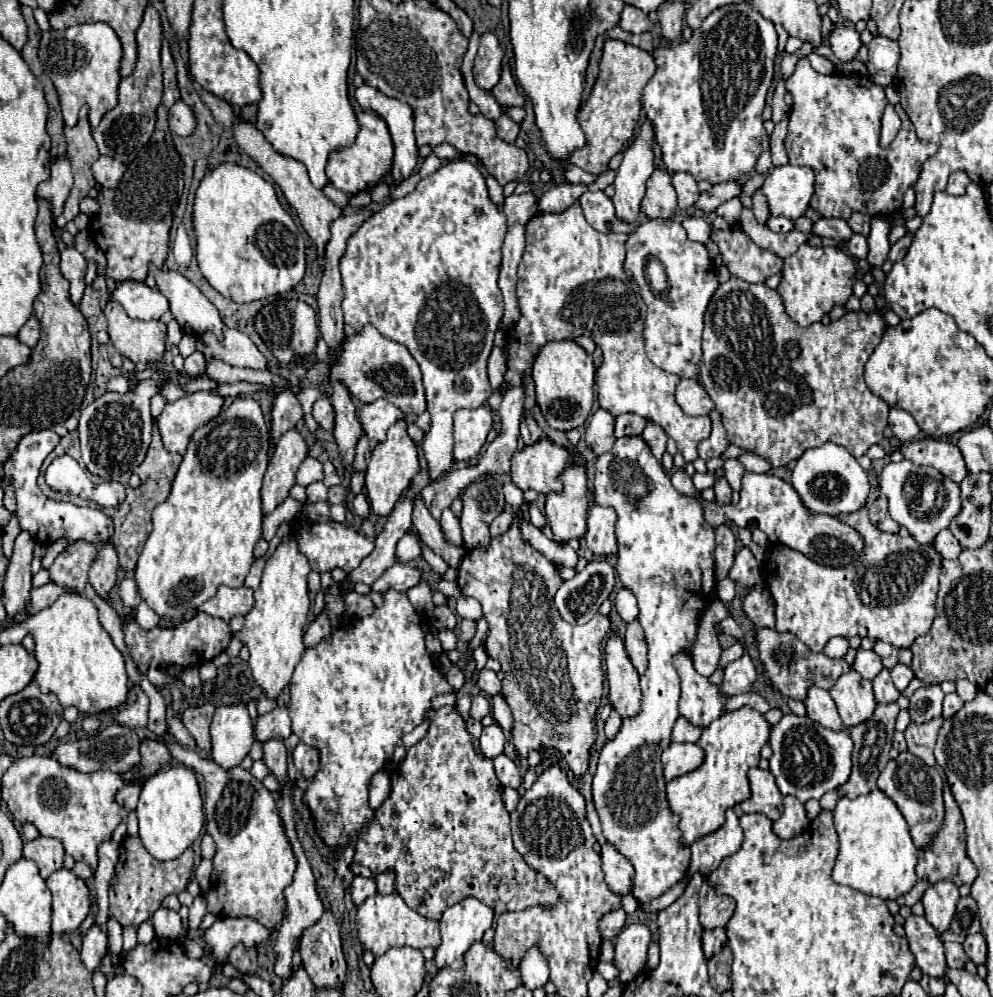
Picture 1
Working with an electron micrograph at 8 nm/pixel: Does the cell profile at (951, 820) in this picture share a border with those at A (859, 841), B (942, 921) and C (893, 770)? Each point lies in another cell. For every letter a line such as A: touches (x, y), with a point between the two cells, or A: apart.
A: touches (915, 874)
B: touches (936, 882)
C: touches (942, 820)

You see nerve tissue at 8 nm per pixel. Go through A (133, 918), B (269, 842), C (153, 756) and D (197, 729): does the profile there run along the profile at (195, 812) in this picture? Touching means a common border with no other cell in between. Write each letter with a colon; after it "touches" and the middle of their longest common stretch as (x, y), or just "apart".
A: touches (155, 857)
B: touches (203, 810)
C: touches (162, 768)
D: apart

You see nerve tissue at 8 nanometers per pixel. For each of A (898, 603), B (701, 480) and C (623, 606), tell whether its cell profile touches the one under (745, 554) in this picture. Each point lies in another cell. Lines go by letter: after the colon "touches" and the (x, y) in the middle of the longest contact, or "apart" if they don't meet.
A: touches (762, 574)
B: apart
C: apart

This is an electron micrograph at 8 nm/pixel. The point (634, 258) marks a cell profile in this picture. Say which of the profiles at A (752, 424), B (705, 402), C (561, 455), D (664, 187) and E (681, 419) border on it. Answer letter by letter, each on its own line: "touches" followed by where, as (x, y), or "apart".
A: touches (703, 330)
B: touches (689, 378)
C: apart
D: touches (662, 218)
E: touches (645, 314)

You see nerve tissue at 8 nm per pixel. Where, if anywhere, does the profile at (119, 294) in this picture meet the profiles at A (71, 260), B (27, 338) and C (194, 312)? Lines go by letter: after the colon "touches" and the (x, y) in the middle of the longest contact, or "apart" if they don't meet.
A: apart
B: apart
C: touches (166, 299)

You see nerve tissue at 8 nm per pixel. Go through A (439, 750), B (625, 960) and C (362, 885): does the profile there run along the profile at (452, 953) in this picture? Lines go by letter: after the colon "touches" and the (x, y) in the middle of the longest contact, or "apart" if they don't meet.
A: touches (463, 899)
B: apart
C: apart

